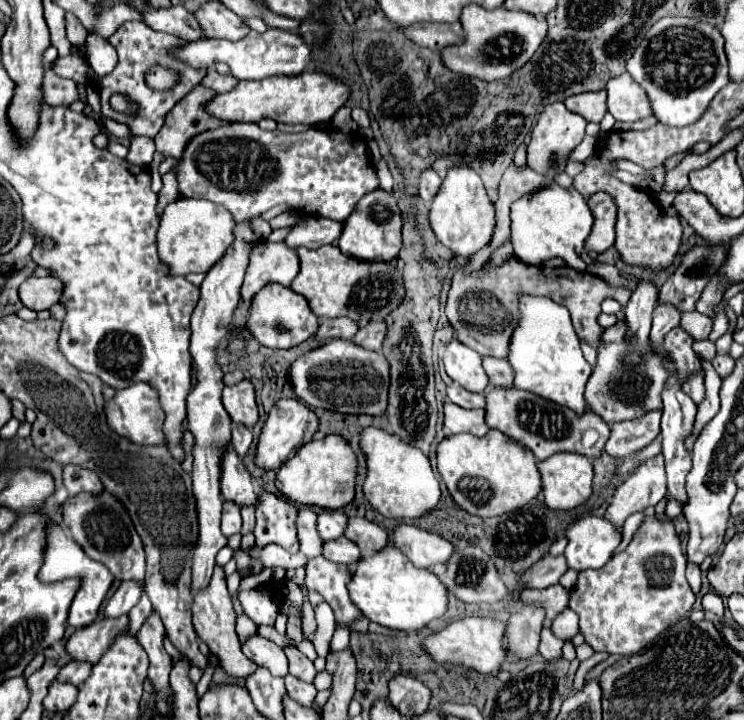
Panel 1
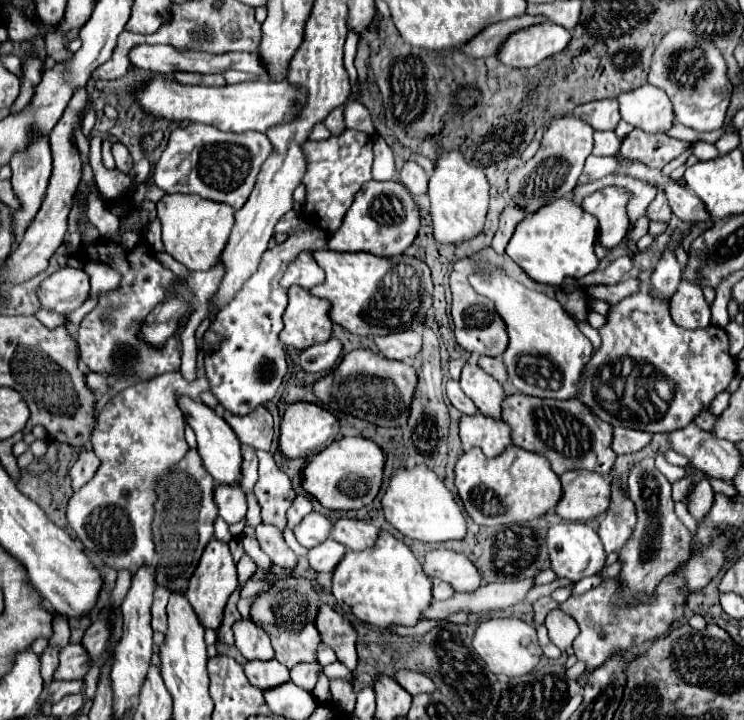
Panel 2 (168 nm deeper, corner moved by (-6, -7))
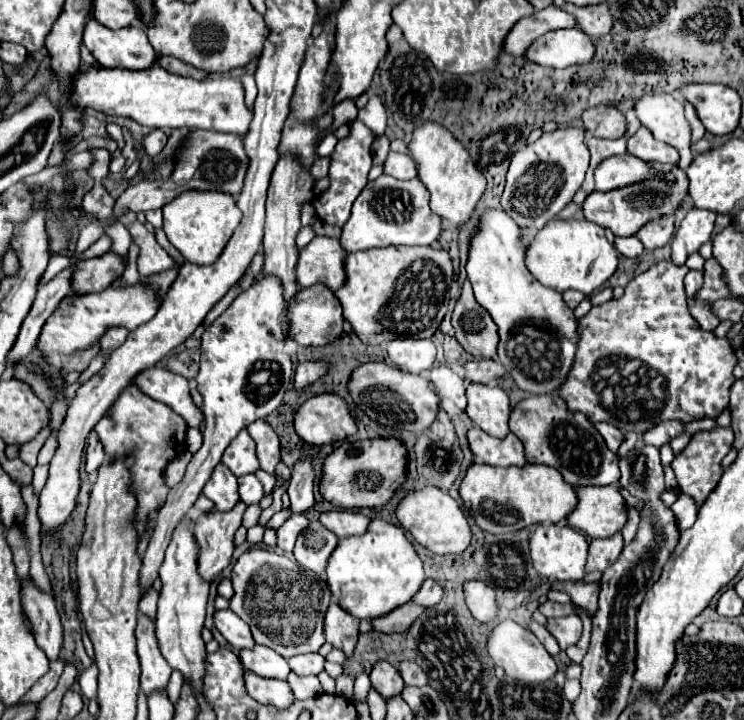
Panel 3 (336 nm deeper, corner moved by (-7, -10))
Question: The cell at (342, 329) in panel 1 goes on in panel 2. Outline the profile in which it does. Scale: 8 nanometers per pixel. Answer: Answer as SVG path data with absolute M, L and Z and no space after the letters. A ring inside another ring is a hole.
M331 337L321 345L313 345L299 355L299 367L307 373L323 373L337 365L341 355L341 341Z

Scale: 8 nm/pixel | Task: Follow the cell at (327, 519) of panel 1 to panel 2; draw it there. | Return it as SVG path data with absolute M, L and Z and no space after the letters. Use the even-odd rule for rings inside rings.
M311 511L295 529L295 539L299 545L303 547L315 547L317 543L323 543L327 537L329 537L329 529L331 529L331 523L325 515L317 513L317 511Z

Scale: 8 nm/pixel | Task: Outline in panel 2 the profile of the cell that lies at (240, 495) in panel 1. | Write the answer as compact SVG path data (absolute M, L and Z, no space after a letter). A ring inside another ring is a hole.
M187 395L177 397L179 409L183 411L189 427L197 435L197 451L205 463L205 469L213 475L215 483L239 483L241 479L241 443L237 435L233 435L233 429L225 423L221 415L217 415L213 409L209 409L201 399L191 399Z

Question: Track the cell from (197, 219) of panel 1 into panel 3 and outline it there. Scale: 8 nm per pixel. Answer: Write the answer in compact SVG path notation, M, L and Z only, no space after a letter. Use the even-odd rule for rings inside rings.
M186 192L168 202L164 208L164 232L170 244L184 256L186 262L198 266L210 266L220 252L224 250L226 242L234 234L236 226L240 224L242 212L236 206L236 200L230 194L218 192Z

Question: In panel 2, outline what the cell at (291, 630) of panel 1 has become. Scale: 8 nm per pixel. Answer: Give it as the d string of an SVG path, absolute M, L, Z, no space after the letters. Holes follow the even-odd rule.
M321 605L319 607L319 615L317 615L317 629L321 633L323 645L329 645L335 649L337 659L347 665L349 669L355 669L357 665L357 653L355 653L355 639L357 633L353 629L353 625L349 623L349 619L335 611L329 605Z

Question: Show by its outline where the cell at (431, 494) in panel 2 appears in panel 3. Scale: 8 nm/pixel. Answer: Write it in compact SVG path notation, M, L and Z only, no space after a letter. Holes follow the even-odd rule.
M426 486L408 492L396 506L396 518L400 526L412 534L412 538L434 554L460 554L470 544L470 526L458 506L458 502L436 486Z

